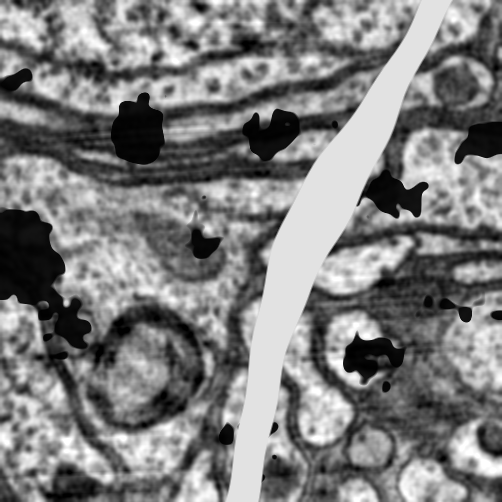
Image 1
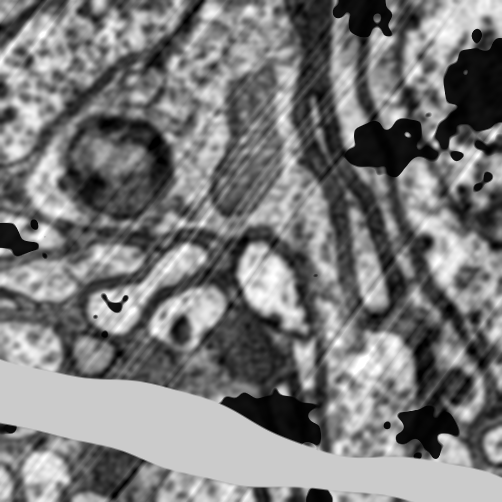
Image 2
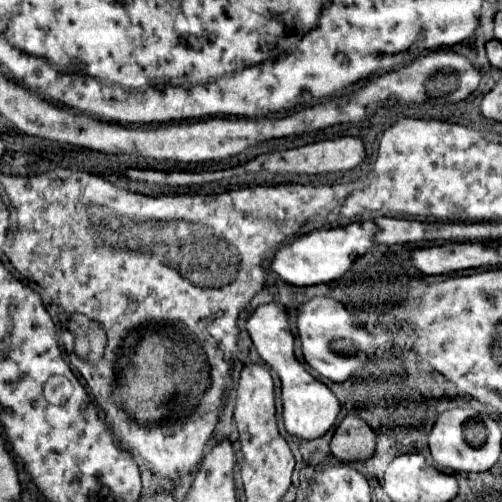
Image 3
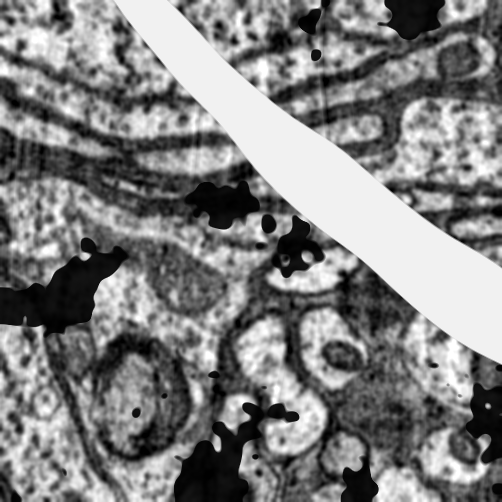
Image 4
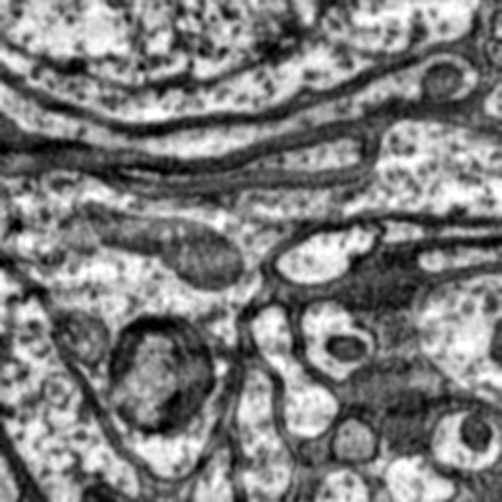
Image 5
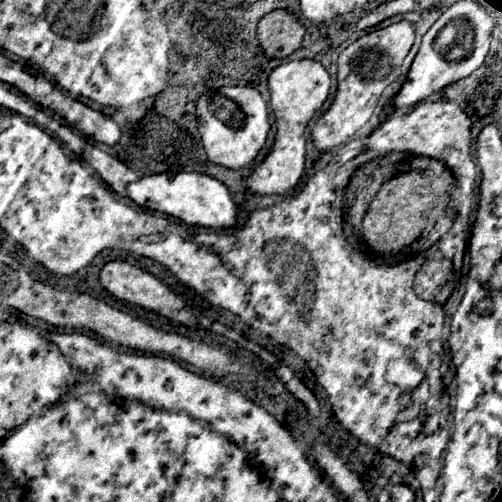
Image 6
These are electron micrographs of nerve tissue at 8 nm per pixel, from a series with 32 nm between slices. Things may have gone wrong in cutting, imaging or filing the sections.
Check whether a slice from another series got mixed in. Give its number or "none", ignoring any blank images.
none

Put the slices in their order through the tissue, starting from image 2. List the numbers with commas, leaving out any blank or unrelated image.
2, 3, 5, 4, 1, 6

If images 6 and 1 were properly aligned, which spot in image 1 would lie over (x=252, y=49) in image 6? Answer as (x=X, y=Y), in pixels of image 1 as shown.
(x=385, y=420)

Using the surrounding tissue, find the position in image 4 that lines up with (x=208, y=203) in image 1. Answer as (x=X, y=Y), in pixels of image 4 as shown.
(x=213, y=236)

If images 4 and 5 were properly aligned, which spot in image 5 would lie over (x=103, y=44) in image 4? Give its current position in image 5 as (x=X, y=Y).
(x=113, y=33)

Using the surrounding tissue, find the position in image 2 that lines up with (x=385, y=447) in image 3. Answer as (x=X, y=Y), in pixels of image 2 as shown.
(x=73, y=446)

